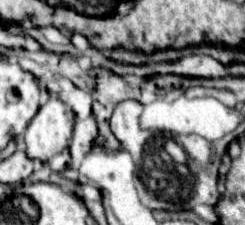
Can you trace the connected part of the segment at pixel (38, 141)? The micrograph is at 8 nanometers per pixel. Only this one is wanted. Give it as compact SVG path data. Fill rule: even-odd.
M50 95L48 103L40 107L24 133L28 157L48 161L56 153L60 153L72 137L72 127L72 109L58 95Z

